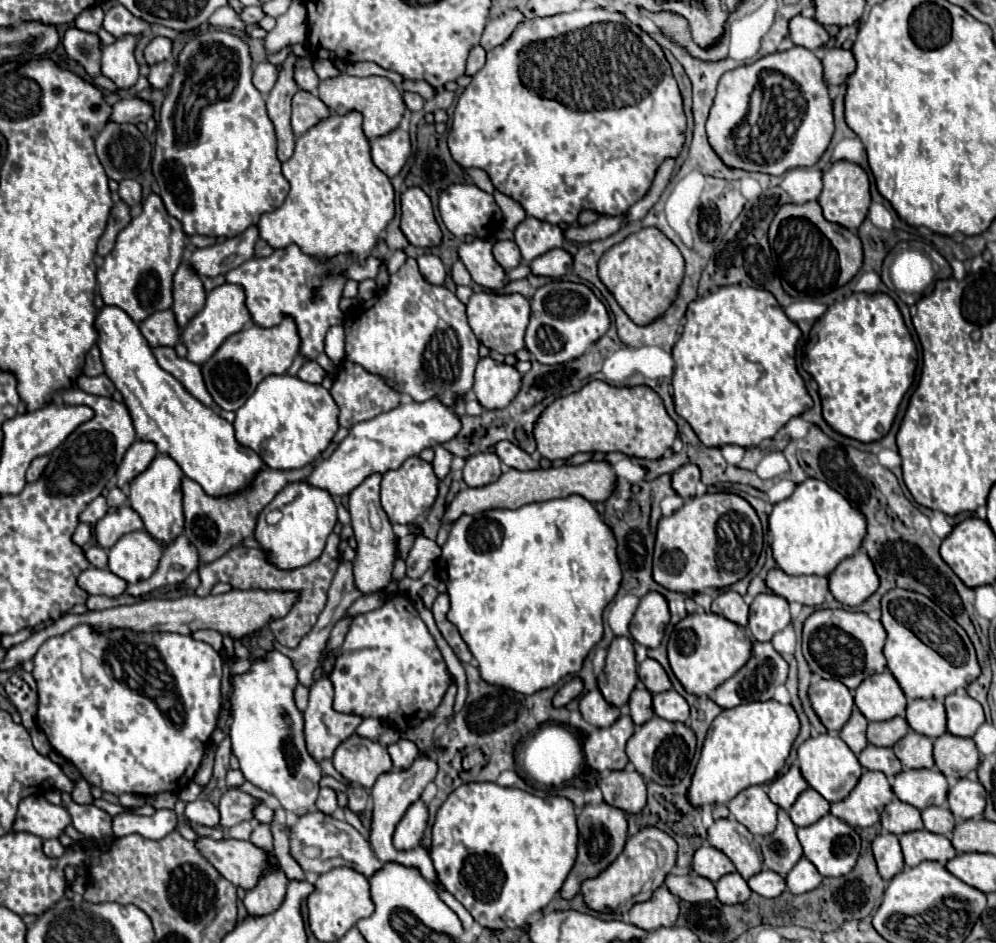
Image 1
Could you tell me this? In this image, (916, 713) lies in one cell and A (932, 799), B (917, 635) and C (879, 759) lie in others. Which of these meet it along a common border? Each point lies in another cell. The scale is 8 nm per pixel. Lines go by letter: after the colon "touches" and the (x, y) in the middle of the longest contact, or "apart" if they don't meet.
A: apart
B: touches (926, 698)
C: apart

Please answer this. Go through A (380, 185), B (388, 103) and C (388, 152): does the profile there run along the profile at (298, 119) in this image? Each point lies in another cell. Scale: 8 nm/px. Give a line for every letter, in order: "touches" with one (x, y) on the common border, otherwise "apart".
A: touches (315, 124)
B: touches (323, 102)
C: apart

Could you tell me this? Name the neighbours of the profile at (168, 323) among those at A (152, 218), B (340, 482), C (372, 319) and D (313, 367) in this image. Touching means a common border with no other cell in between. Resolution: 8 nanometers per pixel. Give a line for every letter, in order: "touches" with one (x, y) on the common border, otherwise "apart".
A: touches (154, 313)
B: apart
C: apart
D: apart

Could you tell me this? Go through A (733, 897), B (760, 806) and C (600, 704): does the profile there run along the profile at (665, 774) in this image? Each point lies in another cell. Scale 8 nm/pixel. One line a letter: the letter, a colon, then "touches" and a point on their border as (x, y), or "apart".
A: apart
B: apart
C: apart

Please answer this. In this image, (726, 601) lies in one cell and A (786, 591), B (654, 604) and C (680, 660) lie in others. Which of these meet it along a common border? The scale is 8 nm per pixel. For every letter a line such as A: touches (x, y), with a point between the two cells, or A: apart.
A: apart
B: apart
C: touches (728, 619)

